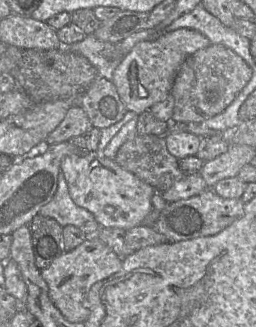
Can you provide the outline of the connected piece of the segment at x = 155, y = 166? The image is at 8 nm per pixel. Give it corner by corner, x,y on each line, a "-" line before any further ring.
137,134
120,147
115,162
160,193
167,191
185,177
179,167
179,160
168,151
164,136

